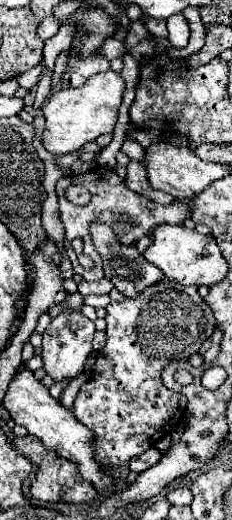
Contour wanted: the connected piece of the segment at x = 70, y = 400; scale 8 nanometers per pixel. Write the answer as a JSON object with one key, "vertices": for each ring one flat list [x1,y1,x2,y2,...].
{"vertices":[[83,371,63,389,62,394,60,396,60,401,65,407,69,408,70,410,73,409,74,400,81,386,85,382,87,382,88,379,89,374,86,371]]}

